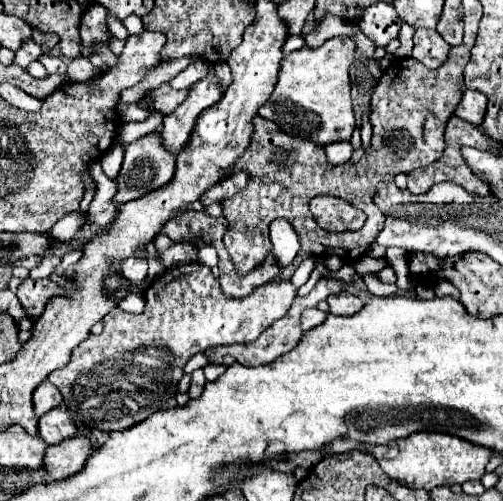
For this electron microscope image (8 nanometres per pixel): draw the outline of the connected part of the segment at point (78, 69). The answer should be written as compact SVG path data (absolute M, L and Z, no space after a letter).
M78 56L76 60L70 60L66 66L68 66L66 76L70 80L76 80L76 82L84 82L84 80L90 80L90 78L97 76L97 68L94 68L90 64L90 60L84 58L84 56Z

